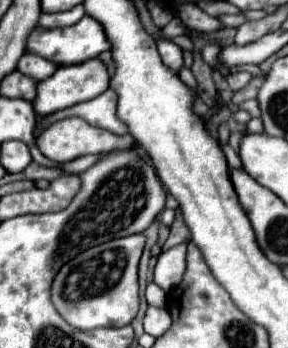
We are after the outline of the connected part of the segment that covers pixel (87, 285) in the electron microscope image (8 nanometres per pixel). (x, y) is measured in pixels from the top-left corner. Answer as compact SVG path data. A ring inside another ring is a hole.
M132 234L126 238L116 238L110 242L104 242L100 246L88 248L84 252L80 252L74 260L66 262L56 278L52 280L52 304L58 310L58 314L74 328L78 330L94 330L94 328L102 328L102 326L126 326L134 320L136 312L138 312L138 260L142 256L142 248L144 248L144 234Z

